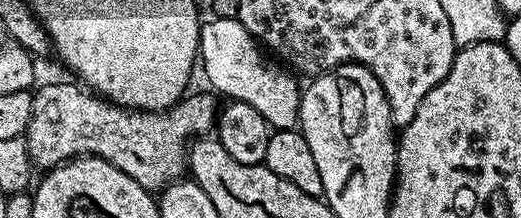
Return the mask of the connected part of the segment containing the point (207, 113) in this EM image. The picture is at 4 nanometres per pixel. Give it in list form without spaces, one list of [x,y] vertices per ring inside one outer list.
[[[50,82],[47,86],[39,85],[33,91],[32,120],[28,120],[24,139],[31,163],[39,171],[42,169],[42,172],[49,172],[63,162],[69,162],[71,158],[93,156],[100,160],[108,160],[108,164],[120,168],[124,176],[132,176],[132,180],[136,180],[140,188],[161,192],[171,182],[179,181],[187,173],[188,147],[195,141],[196,136],[209,135],[215,129],[220,113],[220,102],[217,102],[219,99],[213,93],[191,93],[169,110],[158,113],[115,106],[89,89],[71,82]]]

